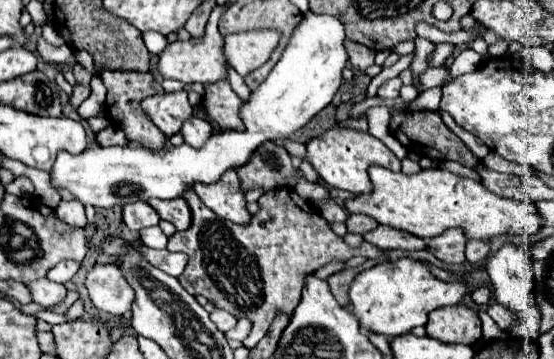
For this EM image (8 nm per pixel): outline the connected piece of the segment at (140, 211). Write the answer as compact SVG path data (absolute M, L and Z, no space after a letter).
M133 202L123 206L123 222L131 230L141 230L159 224L159 214L147 202Z

